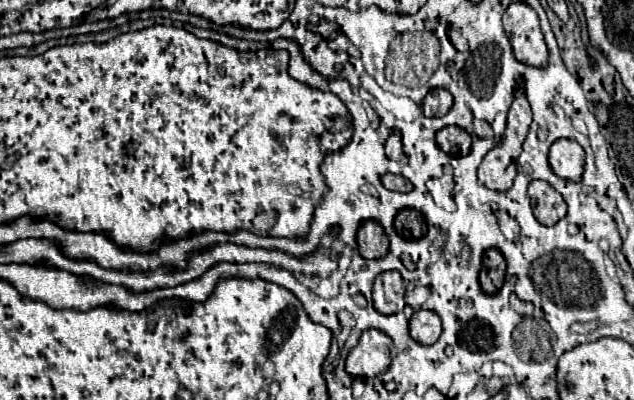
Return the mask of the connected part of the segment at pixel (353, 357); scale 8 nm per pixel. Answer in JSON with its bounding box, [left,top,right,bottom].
[345,328,393,378]

